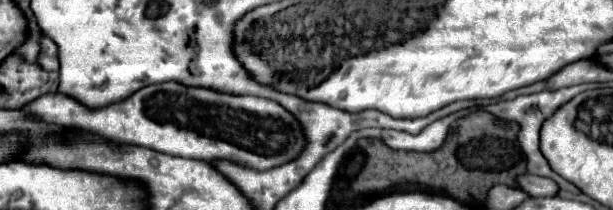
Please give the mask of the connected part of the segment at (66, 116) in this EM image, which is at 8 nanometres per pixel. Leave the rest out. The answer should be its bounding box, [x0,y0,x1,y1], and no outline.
[21,82,307,170]

